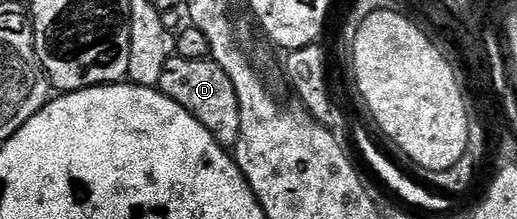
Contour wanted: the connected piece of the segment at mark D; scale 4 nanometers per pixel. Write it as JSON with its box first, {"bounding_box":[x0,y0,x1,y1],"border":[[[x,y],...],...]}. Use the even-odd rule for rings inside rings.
{"bounding_box":[159,54,242,146],"border":[[[178,54],[172,55],[165,64],[162,72],[159,91],[170,97],[178,106],[182,106],[210,134],[225,146],[234,146],[240,137],[242,130],[242,114],[238,104],[238,90],[234,88],[234,82],[230,80],[230,74],[215,60],[209,58],[182,58]]]}

